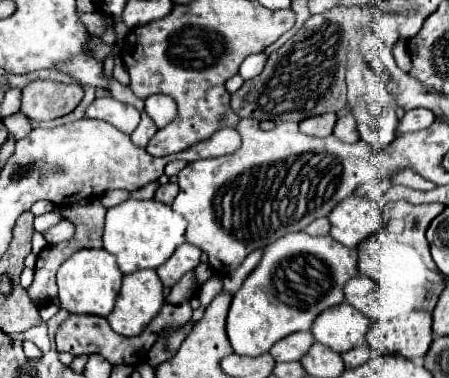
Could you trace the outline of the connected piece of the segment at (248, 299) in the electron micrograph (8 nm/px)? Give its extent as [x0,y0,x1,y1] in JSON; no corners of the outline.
[226,231,358,355]

